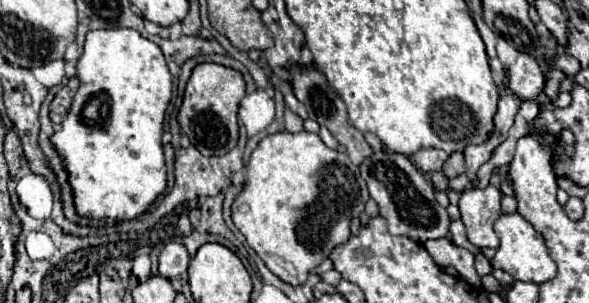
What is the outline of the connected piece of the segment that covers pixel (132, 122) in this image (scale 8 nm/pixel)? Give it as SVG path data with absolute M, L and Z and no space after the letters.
M96 29L86 35L84 53L78 59L78 79L80 89L72 101L72 109L62 121L62 129L52 135L54 147L66 159L76 211L78 215L88 217L134 219L166 189L162 125L172 97L172 75L166 59L162 49L154 41L142 37L136 29Z

